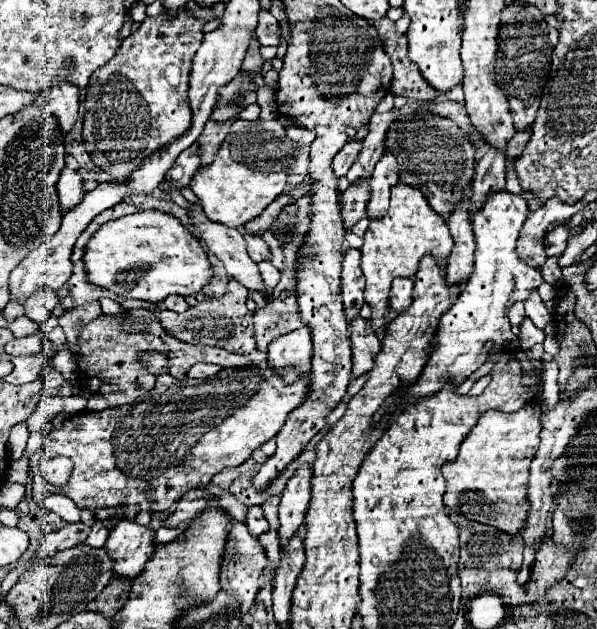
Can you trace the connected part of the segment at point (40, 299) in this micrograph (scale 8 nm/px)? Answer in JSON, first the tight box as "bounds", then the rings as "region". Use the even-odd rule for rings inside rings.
{"bounds":[24,289,58,325],"region":[[[38,289],[36,293],[32,293],[26,303],[24,303],[24,313],[38,325],[42,325],[48,315],[52,313],[52,309],[58,305],[58,293],[54,289]]]}

